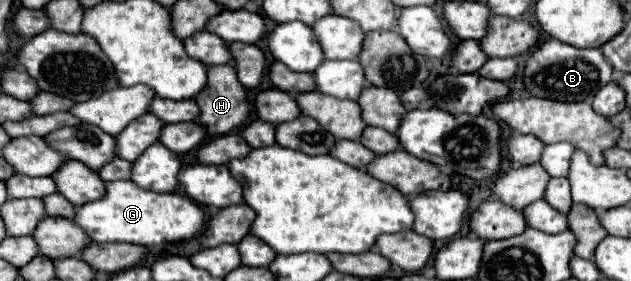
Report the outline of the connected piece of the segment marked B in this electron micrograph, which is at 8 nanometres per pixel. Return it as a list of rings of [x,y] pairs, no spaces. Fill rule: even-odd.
[[[549,39],[533,51],[525,67],[525,87],[535,97],[555,101],[589,101],[601,87],[611,81],[611,63],[603,57],[601,49],[577,49],[573,45]]]

